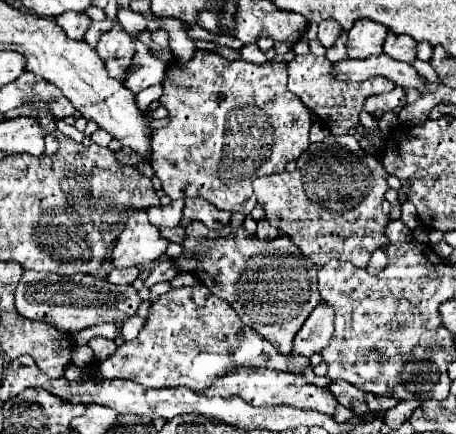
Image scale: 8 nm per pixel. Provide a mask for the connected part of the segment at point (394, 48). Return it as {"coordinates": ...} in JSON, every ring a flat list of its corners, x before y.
{"coordinates":[[390,31,384,41,384,53,396,61,412,63,416,59,416,41,410,35,396,35]]}

